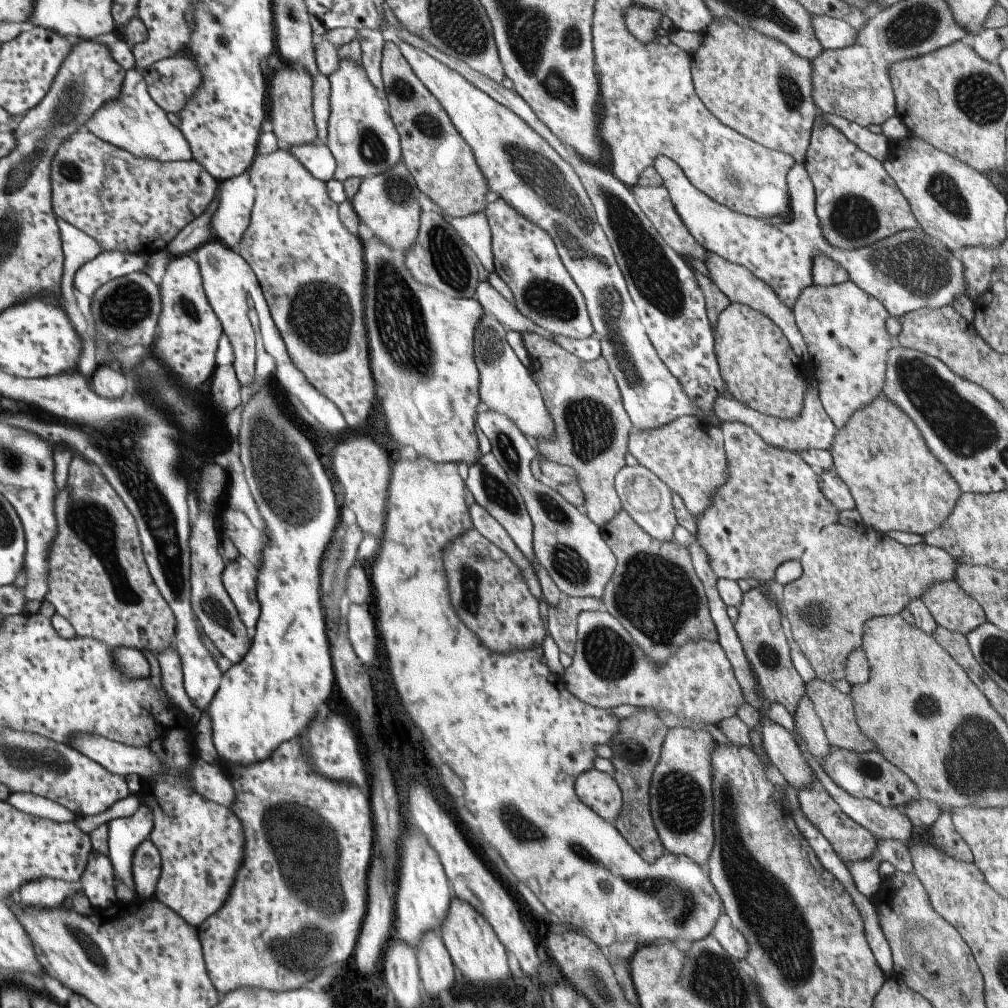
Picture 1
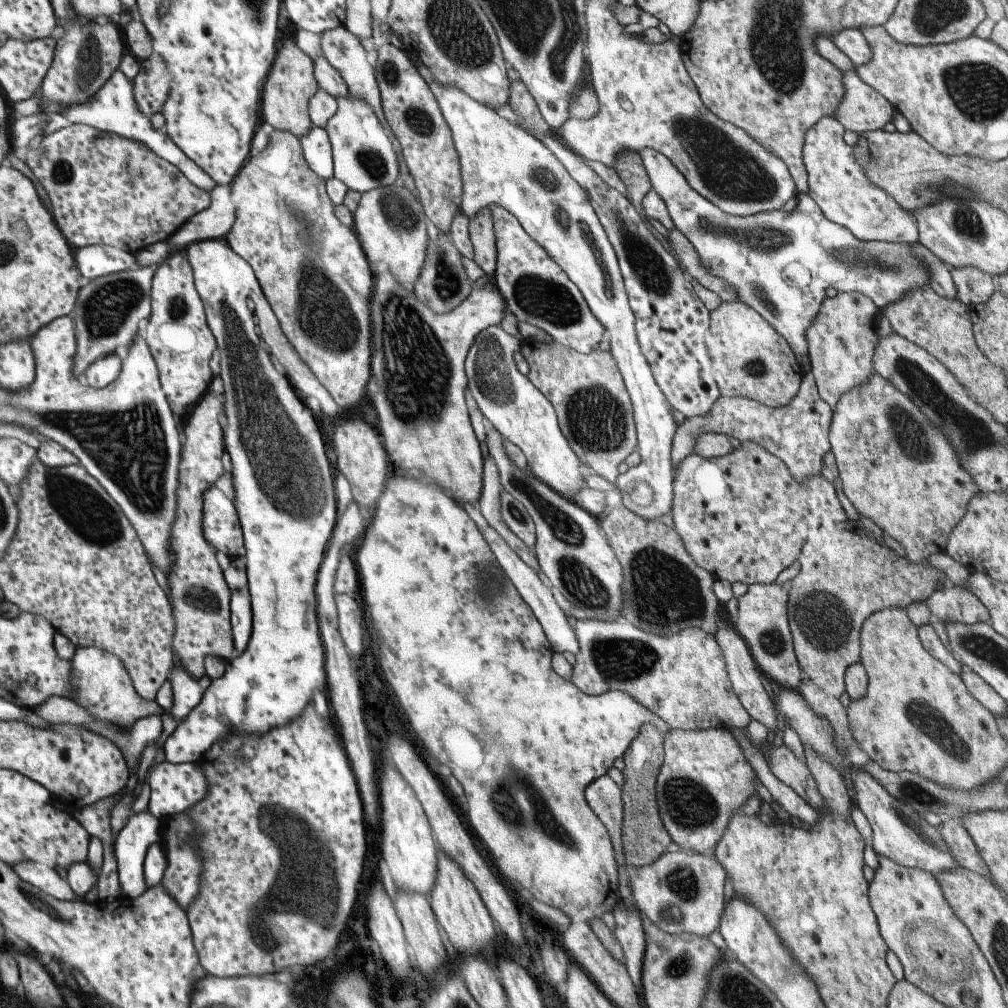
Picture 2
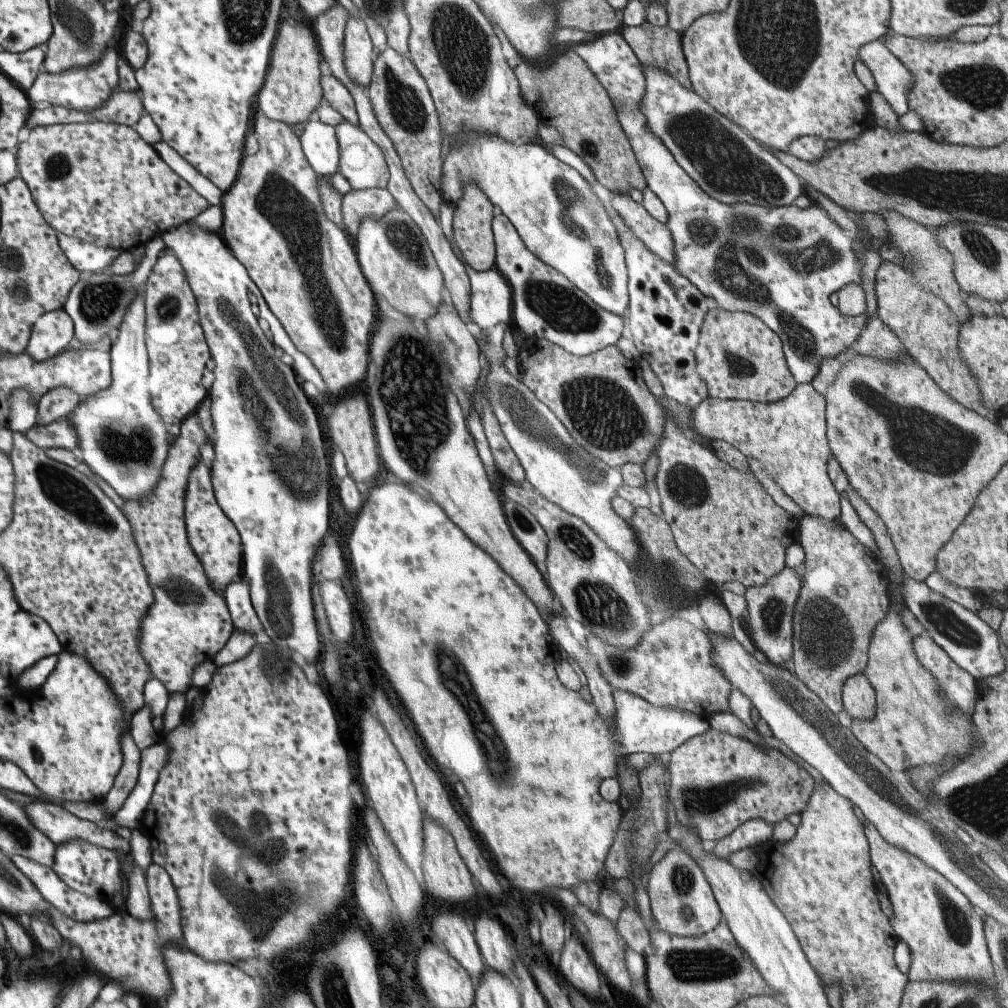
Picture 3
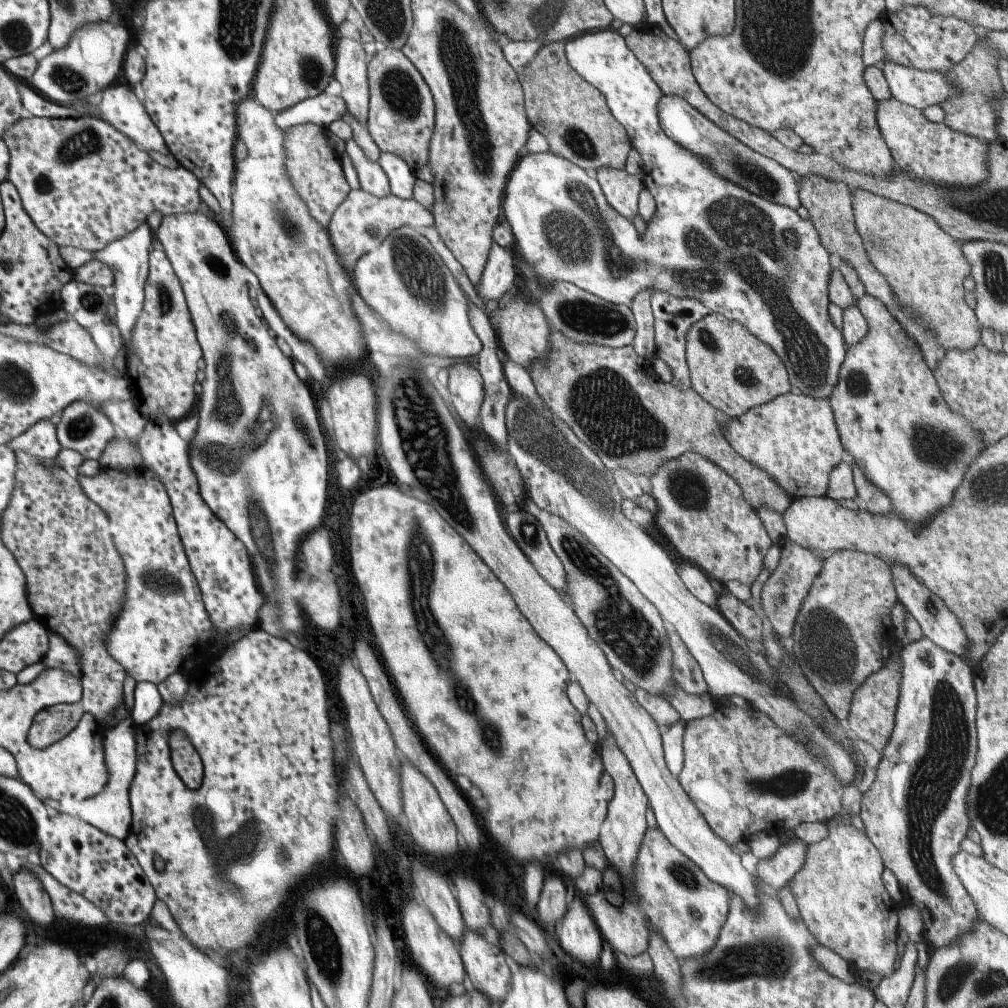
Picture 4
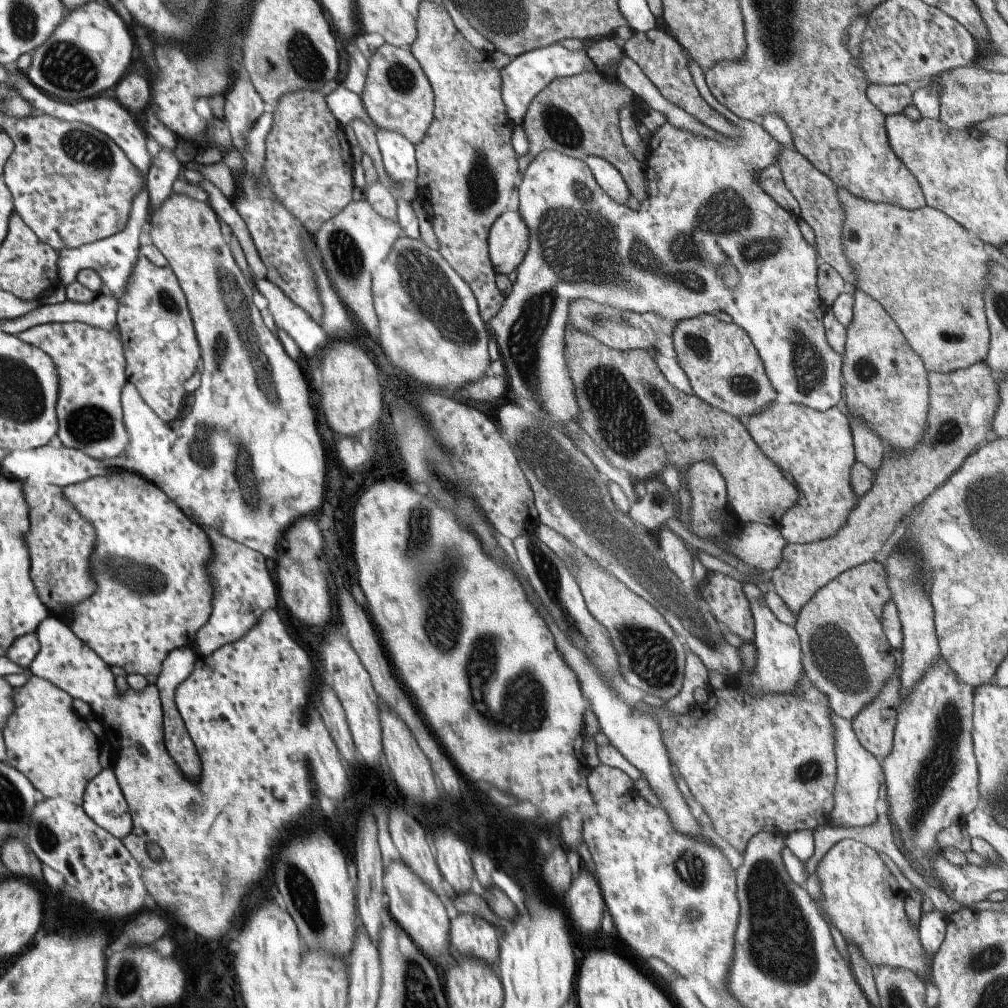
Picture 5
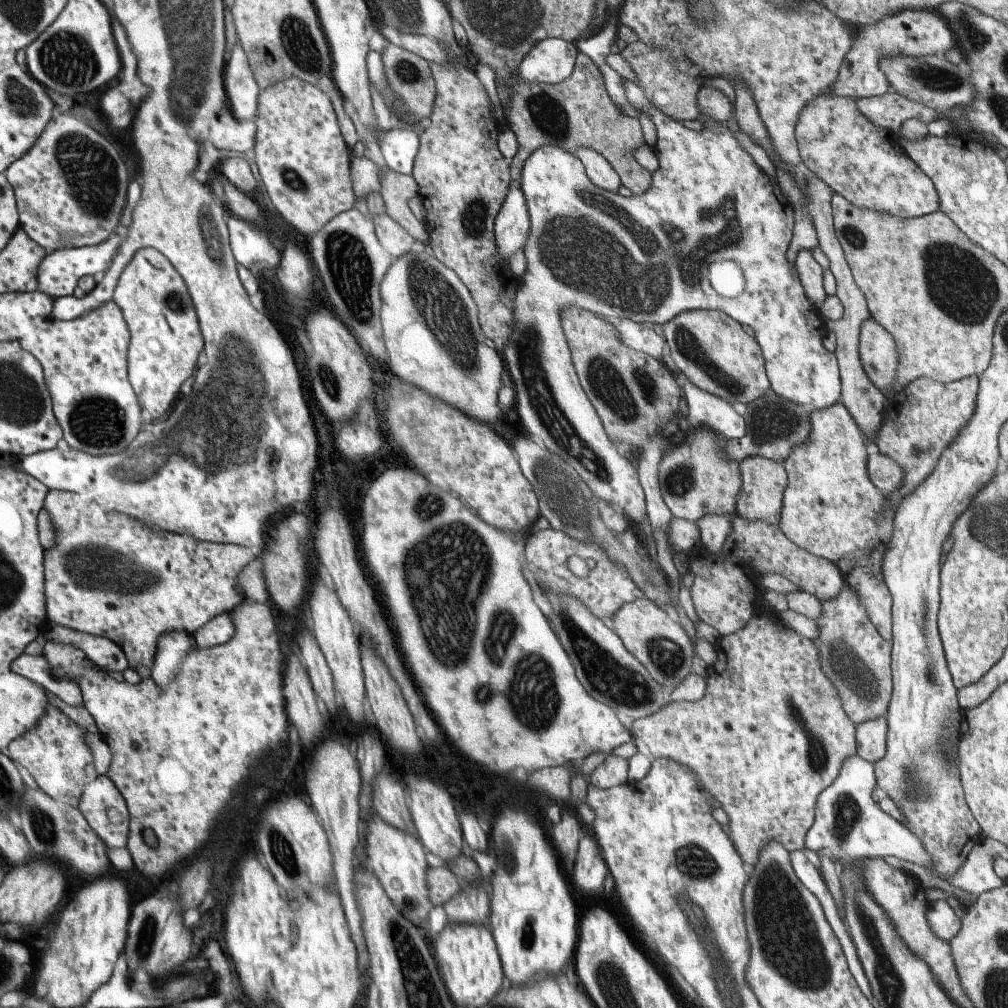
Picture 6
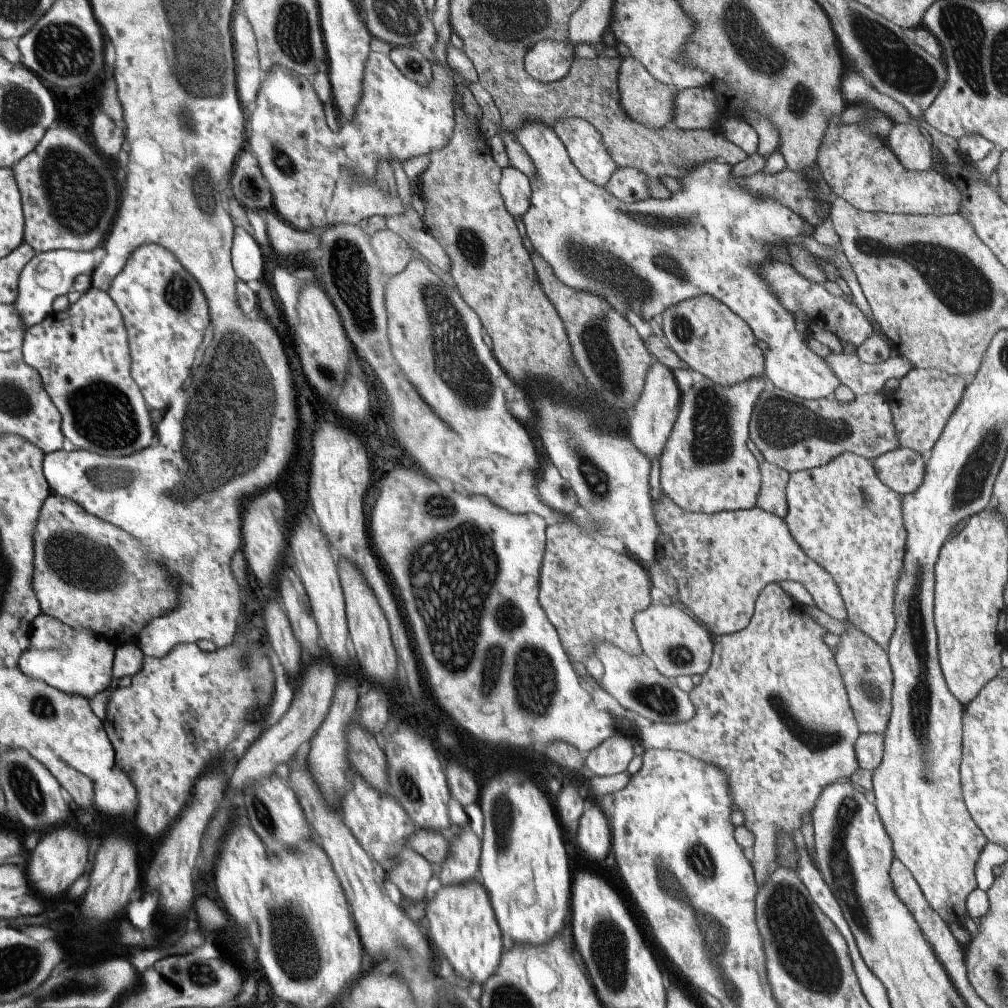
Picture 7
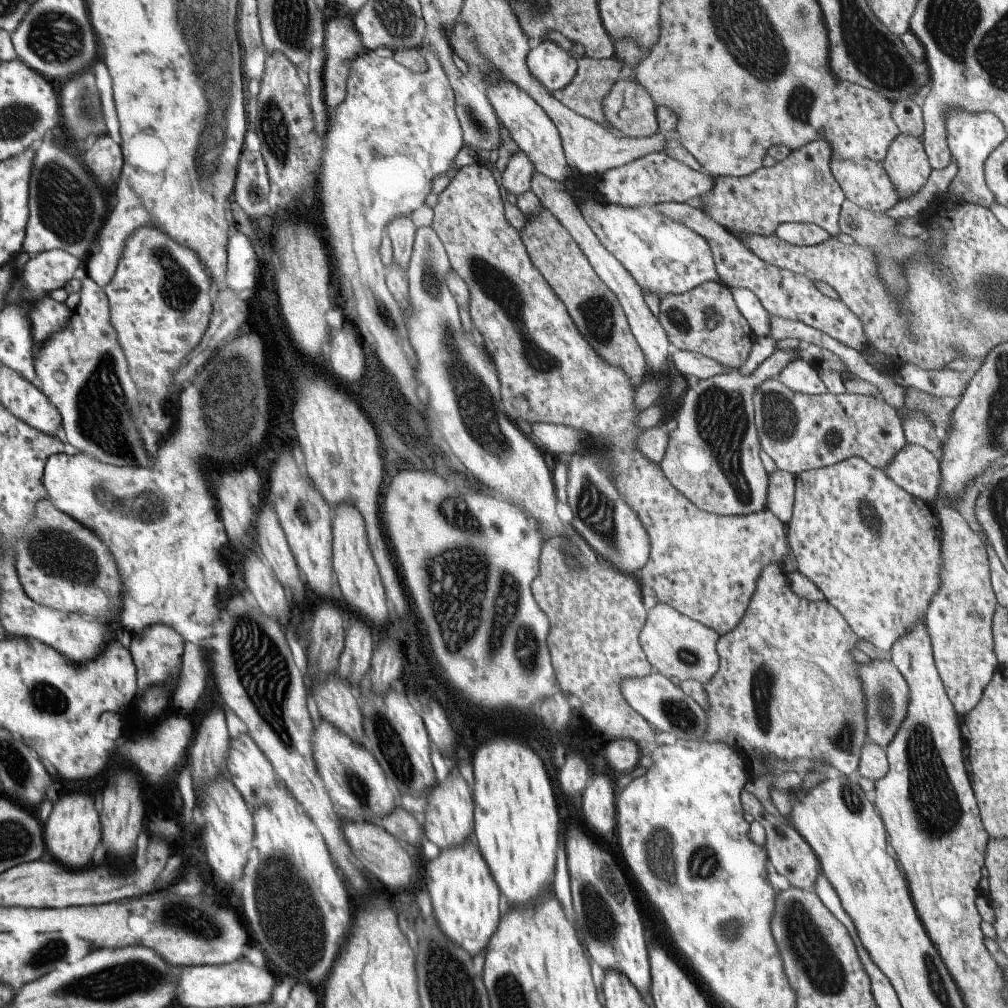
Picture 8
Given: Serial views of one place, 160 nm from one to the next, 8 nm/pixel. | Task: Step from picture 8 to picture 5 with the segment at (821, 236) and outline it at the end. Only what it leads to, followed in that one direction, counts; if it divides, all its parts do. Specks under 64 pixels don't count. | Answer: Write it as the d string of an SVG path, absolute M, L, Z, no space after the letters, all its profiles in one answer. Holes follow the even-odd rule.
M681 49L687 57L687 69L689 75L693 80L695 89L703 98L706 104L717 111L717 114L724 116L729 124L732 124L736 135L734 137L723 136L725 139L718 139L717 137L707 138L704 136L694 135L688 130L678 129L674 126L663 123L650 136L647 144L648 154L643 168L649 170L649 178L651 178L651 190L645 200L639 202L638 210L629 209L626 205L621 205L611 200L599 185L595 182L589 167L584 161L565 156L560 152L554 150L539 151L530 161L526 169L522 172L521 182L517 186L518 204L516 206L518 213L521 215L523 222L528 230L528 247L515 269L515 282L513 282L509 294L504 297L502 305L496 312L496 315L491 318L487 325L491 329L491 338L496 342L498 347L499 358L504 367L504 377L507 382L509 402L513 402L519 408L522 408L524 413L531 414L540 422L543 422L543 428L549 426L550 430L554 432L565 433L565 428L572 427L580 430L578 421L580 420L580 410L577 406L577 401L574 393L574 386L571 378L568 375L568 368L566 363L566 354L564 353L564 326L567 323L567 306L571 301L578 299L587 299L599 305L607 305L616 309L624 311L633 311L641 314L642 312L653 312L658 314L663 321L678 322L681 319L688 319L689 317L697 316L698 314L710 314L724 317L735 323L739 328L742 328L747 336L754 344L755 350L761 359L765 374L775 389L779 401L783 403L795 403L796 405L803 405L816 411L824 411L832 406L838 406L843 399L843 380L842 380L842 359L840 354L837 354L831 346L828 346L826 336L824 333L824 326L822 318L826 312L825 306L822 304L818 295L816 287L816 272L817 264L815 264L815 250L808 246L805 240L801 237L801 232L797 227L797 218L791 213L787 212L782 206L779 206L767 193L764 193L760 182L758 181L758 174L768 166L771 166L776 161L778 152L783 148L776 140L764 131L764 128L759 122L748 121L739 117L735 117L727 108L721 106L713 95L709 92L706 82L704 80L704 73L700 66L695 62L689 54ZM721 263L731 263L739 271L740 281L736 287L728 289L723 286L723 283L718 279L716 268Z

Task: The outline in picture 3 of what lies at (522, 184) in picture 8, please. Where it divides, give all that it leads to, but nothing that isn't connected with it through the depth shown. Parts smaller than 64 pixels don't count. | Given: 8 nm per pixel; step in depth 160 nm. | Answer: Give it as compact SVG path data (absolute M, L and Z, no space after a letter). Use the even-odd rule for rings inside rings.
M457 258L457 260L461 262L461 266L463 266L470 284L468 317L472 322L481 330L490 329L497 323L505 323L511 326L511 291L508 282L501 276L501 273L495 267L484 271L473 271L461 259Z

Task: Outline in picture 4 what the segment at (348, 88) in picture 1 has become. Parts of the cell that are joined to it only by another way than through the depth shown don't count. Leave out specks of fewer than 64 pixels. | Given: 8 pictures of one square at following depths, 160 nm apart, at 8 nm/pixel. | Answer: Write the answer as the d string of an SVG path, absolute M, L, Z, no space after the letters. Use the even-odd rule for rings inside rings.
M351 138L346 141L348 155L353 159L360 176L362 189L376 197L386 197L390 194L387 173L383 170L379 161L373 162L366 157L365 152Z

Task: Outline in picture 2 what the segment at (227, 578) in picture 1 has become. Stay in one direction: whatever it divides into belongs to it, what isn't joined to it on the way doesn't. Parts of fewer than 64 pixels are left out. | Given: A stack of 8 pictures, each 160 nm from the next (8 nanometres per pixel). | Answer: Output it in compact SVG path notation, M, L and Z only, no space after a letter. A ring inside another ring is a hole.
M249 587L242 591L233 591L231 608L235 654L238 657L247 650L254 629L254 608L252 607L252 596Z

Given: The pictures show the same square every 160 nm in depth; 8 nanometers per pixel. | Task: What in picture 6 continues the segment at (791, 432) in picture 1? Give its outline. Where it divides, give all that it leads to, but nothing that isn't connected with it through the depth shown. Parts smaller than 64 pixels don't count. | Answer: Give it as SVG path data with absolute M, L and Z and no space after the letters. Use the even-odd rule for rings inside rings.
M841 402L809 413L807 442L795 446L781 462L787 484L782 492L778 527L807 552L830 561L853 588L869 622L886 642L892 641L891 596L882 583L883 550L893 532L893 508L871 485L866 472L869 448Z

